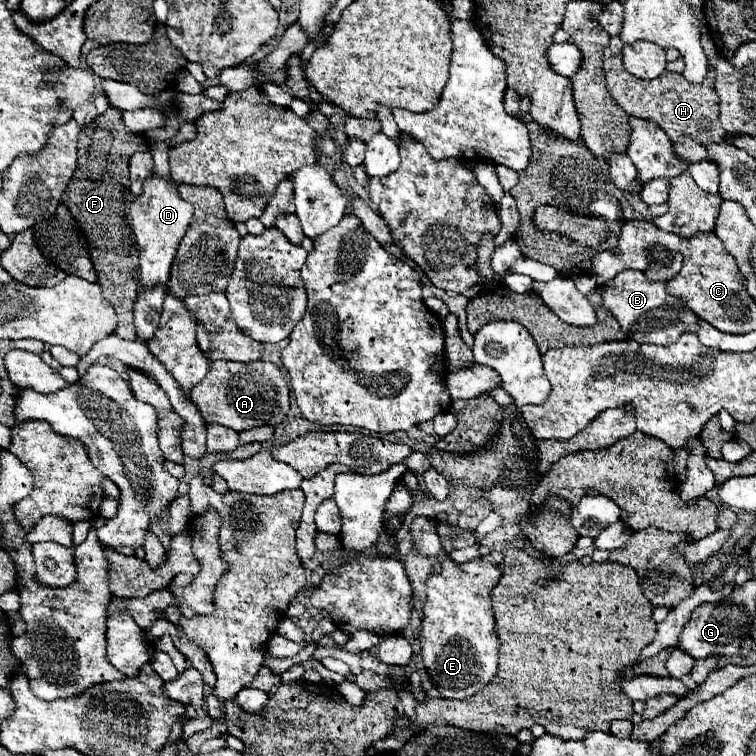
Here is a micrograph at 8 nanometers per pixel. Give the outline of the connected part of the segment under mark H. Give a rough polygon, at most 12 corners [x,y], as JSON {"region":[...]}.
{"region":[[623,42],[603,48],[607,90],[629,114],[677,142],[727,138],[715,68],[701,84],[623,70]]}

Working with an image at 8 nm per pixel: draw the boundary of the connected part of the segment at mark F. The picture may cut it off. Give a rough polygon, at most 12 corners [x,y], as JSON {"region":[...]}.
{"region":[[109,108],[83,126],[61,202],[83,228],[117,336],[135,340],[129,158]]}

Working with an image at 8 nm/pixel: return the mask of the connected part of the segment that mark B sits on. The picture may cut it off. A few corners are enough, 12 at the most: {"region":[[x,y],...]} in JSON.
{"region":[[643,272],[601,288],[627,338],[671,346],[697,314]]}

